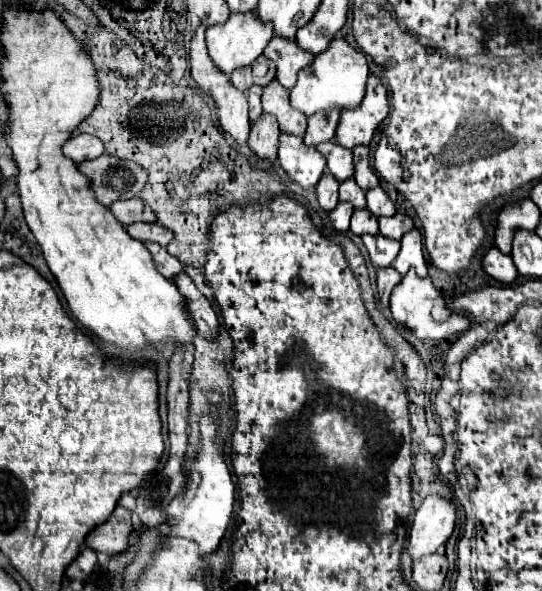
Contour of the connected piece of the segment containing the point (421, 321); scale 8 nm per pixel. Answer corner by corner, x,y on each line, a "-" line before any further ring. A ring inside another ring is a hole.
412,268
402,278
402,282
392,290
390,312
392,312
394,322
406,326
422,342
424,340
446,340
446,338
456,336
456,334
464,332
466,328
470,328
470,318
448,310
442,294
432,286
432,280
428,276
418,278

